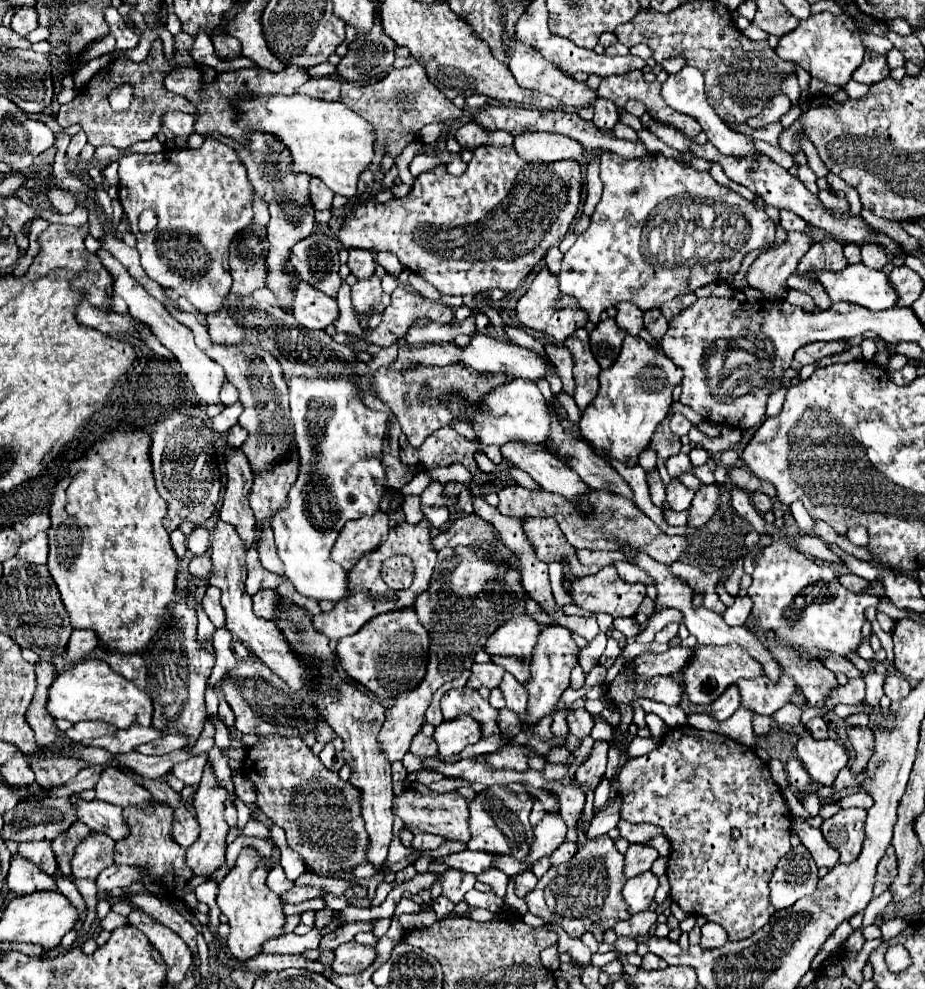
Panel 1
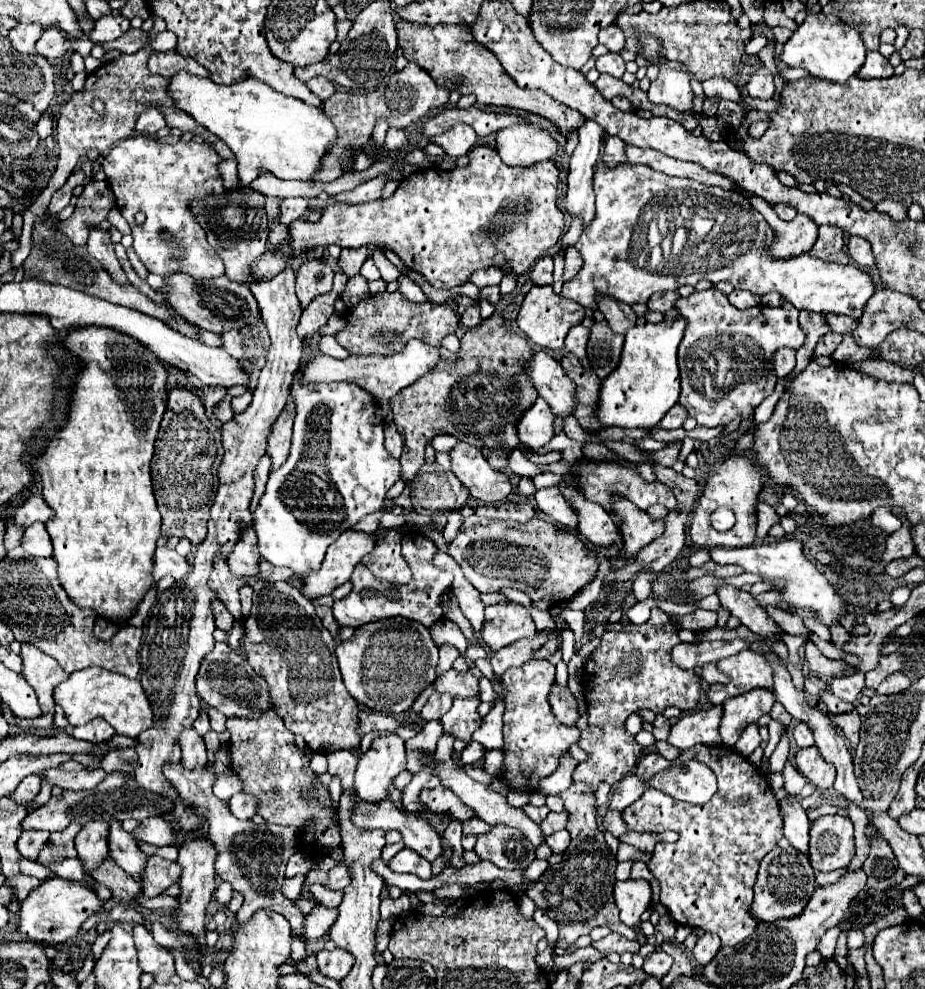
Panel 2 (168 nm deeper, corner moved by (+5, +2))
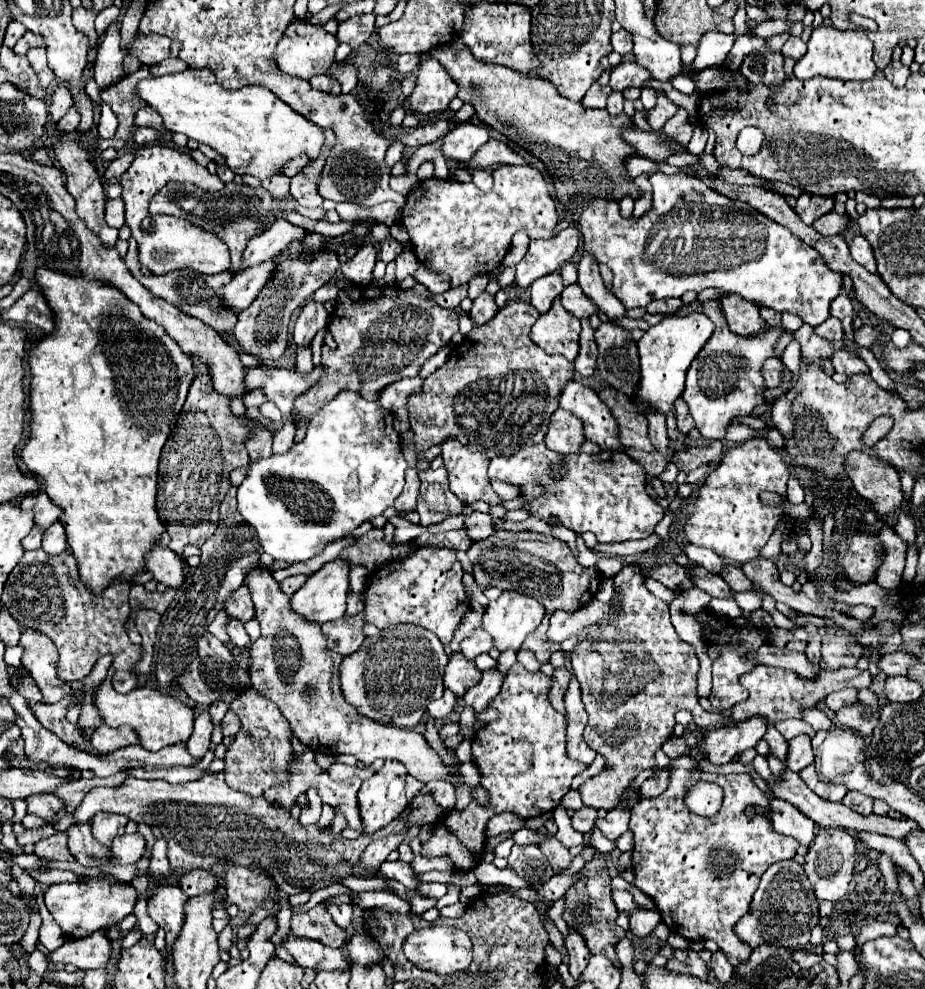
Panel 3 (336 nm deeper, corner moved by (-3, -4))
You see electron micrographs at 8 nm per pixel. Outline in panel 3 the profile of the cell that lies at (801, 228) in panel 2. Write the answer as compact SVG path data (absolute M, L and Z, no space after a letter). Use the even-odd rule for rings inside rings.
M834 210L828 212L826 216L820 216L818 220L814 220L812 228L818 232L818 234L840 234L842 228L846 226L846 218L838 216Z

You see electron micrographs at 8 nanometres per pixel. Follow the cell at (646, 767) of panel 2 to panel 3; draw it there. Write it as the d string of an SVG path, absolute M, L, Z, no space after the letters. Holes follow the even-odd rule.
M680 756L668 766L668 774L668 788L658 798L650 798L646 804L632 808L634 884L656 902L664 924L674 934L688 940L710 938L726 952L726 956L746 960L752 954L752 948L738 940L734 924L750 910L750 900L762 872L782 858L792 858L798 842L774 832L766 814L752 820L744 816L748 804L762 808L770 804L750 774L720 776L706 772L706 776L702 776L702 780L716 782L724 788L722 808L712 818L696 816L682 804L686 784L698 782L698 762L690 756Z

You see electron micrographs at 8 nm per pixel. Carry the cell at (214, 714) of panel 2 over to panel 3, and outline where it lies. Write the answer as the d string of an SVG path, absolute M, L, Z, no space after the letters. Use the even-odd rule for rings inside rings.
M232 710L226 712L226 716L222 718L220 728L222 728L222 734L224 734L224 736L234 736L234 734L238 732L238 728L240 728L240 720L232 714Z

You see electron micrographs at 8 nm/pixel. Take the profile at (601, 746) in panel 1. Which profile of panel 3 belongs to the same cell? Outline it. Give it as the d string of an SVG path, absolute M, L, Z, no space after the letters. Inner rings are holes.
M594 850L594 858L586 862L586 866L580 870L580 878L576 884L564 894L564 920L570 928L576 932L582 932L586 936L586 946L590 948L592 954L606 954L610 960L618 962L614 954L614 944L626 934L622 928L618 928L616 918L618 918L618 908L612 900L612 886L610 886L610 874L606 866L606 858L602 852Z

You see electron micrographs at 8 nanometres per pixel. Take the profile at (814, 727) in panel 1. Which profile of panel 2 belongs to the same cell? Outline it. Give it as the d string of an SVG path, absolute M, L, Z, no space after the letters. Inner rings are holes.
M802 722L794 726L794 742L796 742L798 748L814 746L814 738L810 736L810 728L808 726L802 726Z

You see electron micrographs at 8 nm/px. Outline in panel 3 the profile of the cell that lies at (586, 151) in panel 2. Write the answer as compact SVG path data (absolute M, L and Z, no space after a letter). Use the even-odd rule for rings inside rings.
M574 222L550 240L530 240L530 248L516 268L516 286L526 290L536 278L558 272L580 246L580 238L580 224Z

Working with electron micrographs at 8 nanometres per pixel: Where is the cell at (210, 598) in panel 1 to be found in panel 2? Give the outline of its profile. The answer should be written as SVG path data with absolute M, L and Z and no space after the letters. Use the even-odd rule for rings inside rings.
M220 600L212 602L212 612L214 612L214 618L216 618L216 628L230 632L232 624L234 624L234 616L226 610L226 606Z

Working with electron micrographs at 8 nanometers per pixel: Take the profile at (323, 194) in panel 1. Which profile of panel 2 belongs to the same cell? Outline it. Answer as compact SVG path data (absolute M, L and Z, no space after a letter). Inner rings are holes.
M284 198L280 202L280 218L278 222L288 226L296 218L304 218L308 212L308 198Z

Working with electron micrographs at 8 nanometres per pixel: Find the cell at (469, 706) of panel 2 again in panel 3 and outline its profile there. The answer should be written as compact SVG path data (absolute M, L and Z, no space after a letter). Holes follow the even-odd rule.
M498 670L482 672L482 680L464 694L464 698L462 698L464 706L472 706L474 714L484 712L492 704L492 700L498 696L502 680L504 678L502 678L502 674Z

